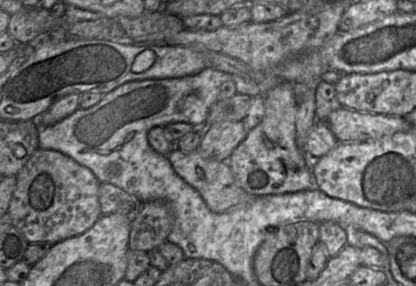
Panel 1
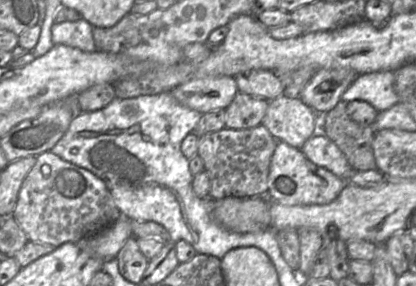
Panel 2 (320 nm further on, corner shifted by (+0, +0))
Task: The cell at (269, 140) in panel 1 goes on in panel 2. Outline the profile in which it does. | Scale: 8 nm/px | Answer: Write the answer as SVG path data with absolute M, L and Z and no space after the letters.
M278 141L269 167L267 197L289 206L325 205L334 201L347 183L328 169L311 162L300 149Z

